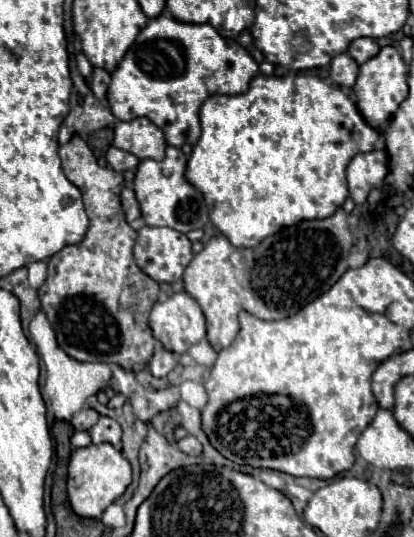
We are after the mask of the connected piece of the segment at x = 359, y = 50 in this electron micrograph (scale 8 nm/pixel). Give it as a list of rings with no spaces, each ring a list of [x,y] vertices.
[[[361,37],[361,39],[355,39],[353,43],[349,43],[349,49],[347,53],[361,65],[365,63],[367,59],[371,59],[373,55],[377,55],[379,51],[379,45],[375,39],[369,39],[369,37]]]

